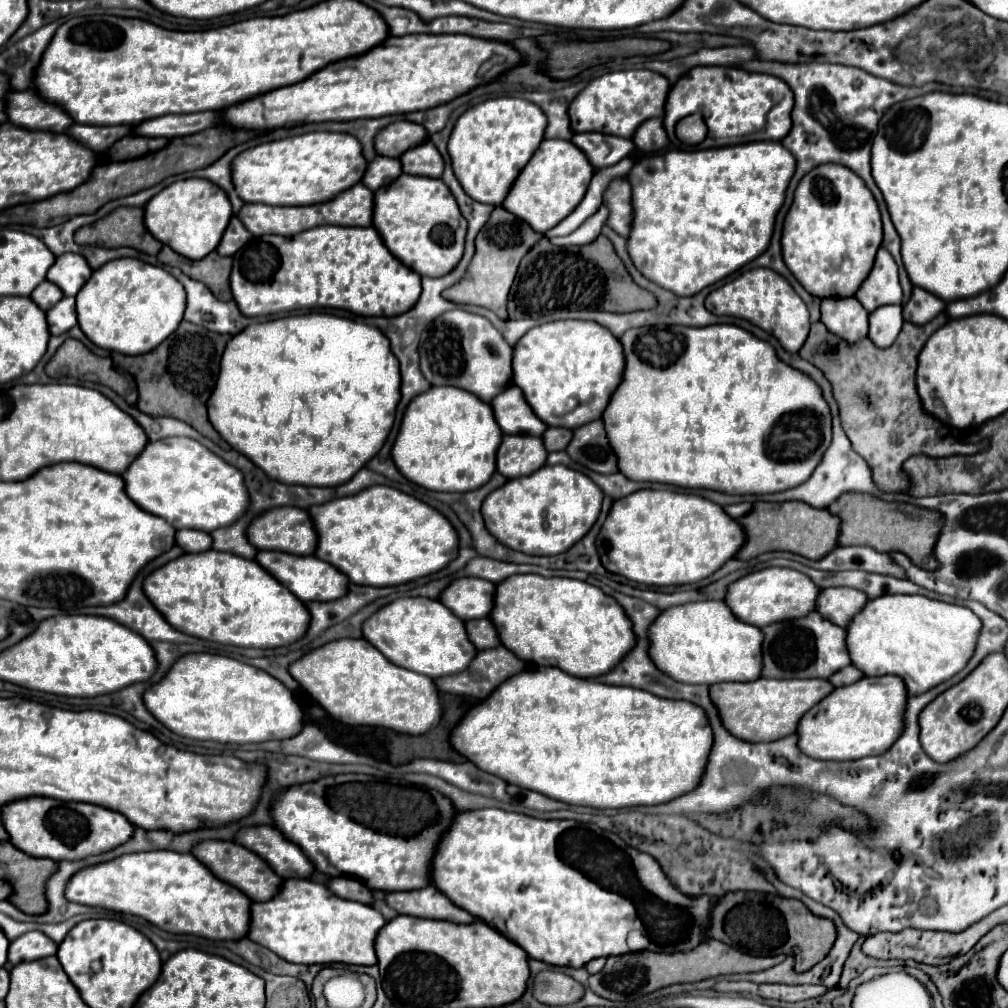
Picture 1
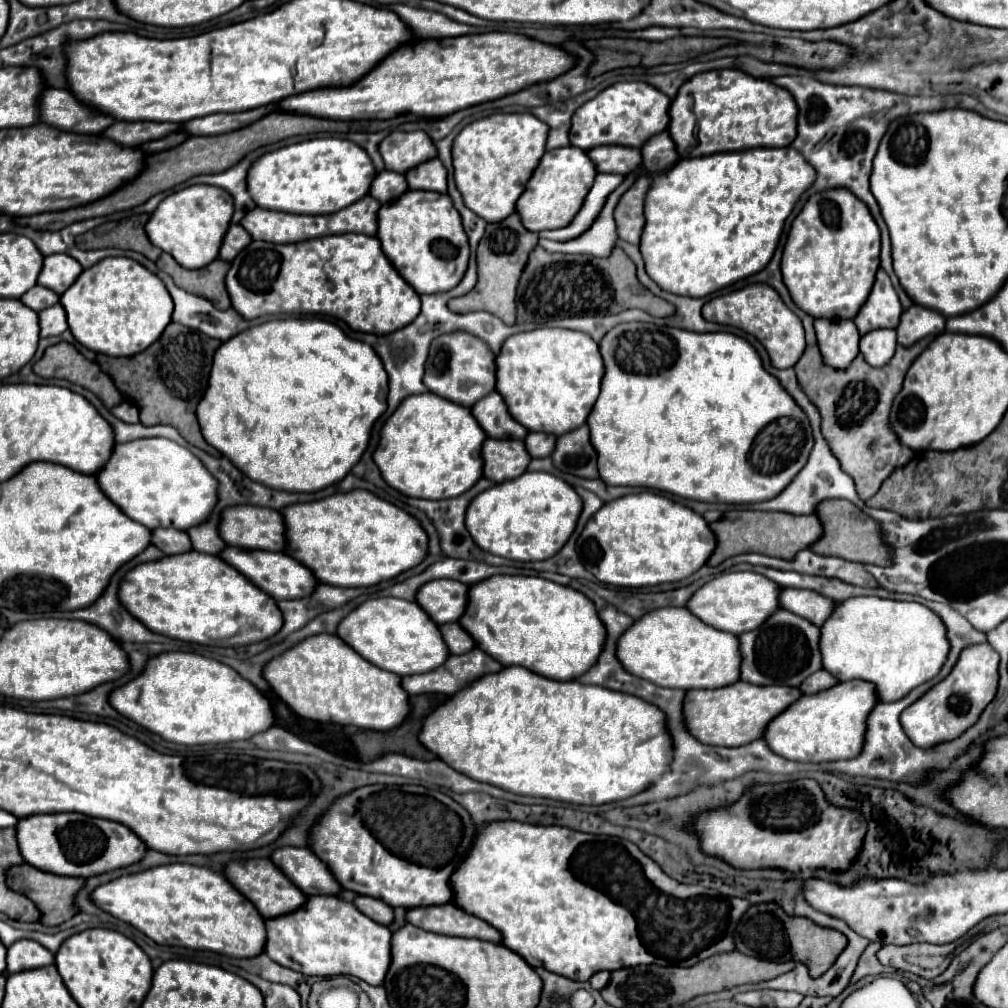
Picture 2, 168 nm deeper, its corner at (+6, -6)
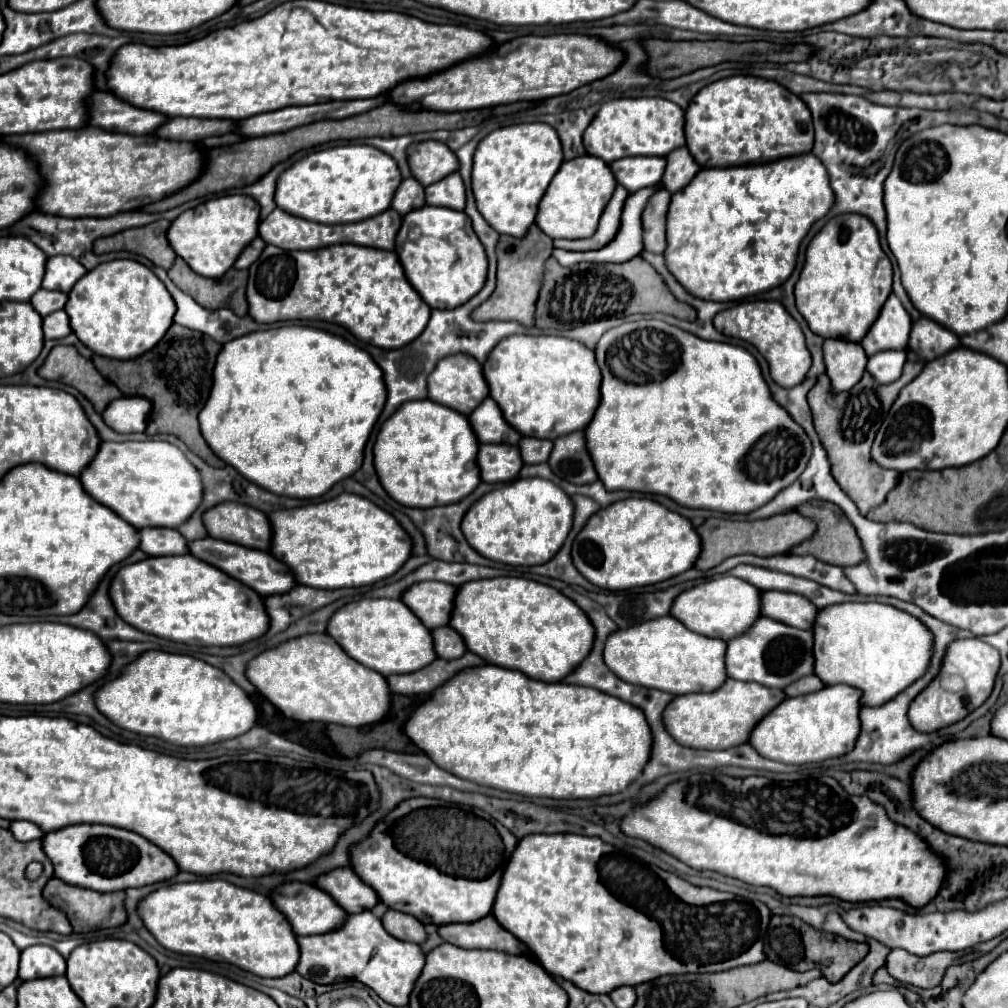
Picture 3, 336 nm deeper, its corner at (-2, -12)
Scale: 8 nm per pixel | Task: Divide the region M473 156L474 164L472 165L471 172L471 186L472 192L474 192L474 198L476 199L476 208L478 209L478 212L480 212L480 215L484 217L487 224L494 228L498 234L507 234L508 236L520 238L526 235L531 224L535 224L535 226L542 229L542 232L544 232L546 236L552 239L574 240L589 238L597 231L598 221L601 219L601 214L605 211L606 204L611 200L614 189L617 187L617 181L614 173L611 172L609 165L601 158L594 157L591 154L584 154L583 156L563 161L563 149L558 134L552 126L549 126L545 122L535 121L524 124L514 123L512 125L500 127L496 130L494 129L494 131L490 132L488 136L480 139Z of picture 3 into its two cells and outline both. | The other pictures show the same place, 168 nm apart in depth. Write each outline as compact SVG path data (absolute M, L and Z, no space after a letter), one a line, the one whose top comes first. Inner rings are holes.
M545 122L517 123L480 139L473 155L471 186L476 208L498 234L523 237L537 216L537 206L563 164L558 134Z
M584 154L563 161L542 195L533 224L552 239L589 238L597 231L601 214L605 211L606 204L611 200L616 187L617 181L614 173L601 158Z

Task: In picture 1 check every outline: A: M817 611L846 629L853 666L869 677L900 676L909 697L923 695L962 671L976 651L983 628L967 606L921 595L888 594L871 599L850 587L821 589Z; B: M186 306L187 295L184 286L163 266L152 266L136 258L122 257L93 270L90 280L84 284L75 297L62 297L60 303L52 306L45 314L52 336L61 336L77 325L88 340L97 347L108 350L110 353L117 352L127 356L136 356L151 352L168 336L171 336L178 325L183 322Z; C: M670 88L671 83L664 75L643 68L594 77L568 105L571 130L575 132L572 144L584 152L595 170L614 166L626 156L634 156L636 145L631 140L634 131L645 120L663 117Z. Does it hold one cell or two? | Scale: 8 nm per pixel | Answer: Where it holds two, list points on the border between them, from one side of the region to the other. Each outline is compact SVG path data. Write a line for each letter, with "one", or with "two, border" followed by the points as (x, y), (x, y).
A: two, border (871, 599), (851, 620), (847, 629)
B: two, border (75, 297), (75, 311), (77, 325)
C: two, border (575, 133), (599, 131), (630, 139)

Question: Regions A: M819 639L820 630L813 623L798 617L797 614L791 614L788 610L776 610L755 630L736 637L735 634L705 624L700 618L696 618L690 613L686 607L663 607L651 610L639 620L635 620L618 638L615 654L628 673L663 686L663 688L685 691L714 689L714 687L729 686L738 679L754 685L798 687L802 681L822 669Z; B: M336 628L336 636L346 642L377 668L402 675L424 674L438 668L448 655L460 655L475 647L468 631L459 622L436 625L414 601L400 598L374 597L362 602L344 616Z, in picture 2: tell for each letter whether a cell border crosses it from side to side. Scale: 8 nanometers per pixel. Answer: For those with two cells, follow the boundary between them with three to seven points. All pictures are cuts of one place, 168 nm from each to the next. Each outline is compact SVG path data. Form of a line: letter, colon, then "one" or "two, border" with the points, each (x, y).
A: two, border (737, 637), (739, 658), (739, 678)
B: two, border (438, 625), (441, 638), (449, 653)

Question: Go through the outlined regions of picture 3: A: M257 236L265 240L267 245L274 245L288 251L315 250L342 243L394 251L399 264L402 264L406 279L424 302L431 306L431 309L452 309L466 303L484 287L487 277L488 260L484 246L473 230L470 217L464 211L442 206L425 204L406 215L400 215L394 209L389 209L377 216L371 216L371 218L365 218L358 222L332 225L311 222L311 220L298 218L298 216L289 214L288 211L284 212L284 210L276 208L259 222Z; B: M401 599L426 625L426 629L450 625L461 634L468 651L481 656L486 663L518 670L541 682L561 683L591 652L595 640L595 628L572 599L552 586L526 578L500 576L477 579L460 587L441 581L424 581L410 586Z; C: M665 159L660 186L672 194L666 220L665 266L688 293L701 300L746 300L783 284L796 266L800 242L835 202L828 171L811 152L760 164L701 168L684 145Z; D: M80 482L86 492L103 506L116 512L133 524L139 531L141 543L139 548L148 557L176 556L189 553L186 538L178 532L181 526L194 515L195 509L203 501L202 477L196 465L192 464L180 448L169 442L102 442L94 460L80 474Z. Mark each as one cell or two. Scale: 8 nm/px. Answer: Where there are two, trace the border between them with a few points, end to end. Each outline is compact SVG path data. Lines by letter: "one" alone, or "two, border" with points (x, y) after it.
A: two, border (401, 215), (396, 233), (393, 250)
B: two, border (457, 587), (454, 606), (449, 624)
C: two, border (701, 169), (684, 187), (672, 194)
D: two, border (176, 529), (174, 527), (158, 526), (143, 527), (139, 531)

